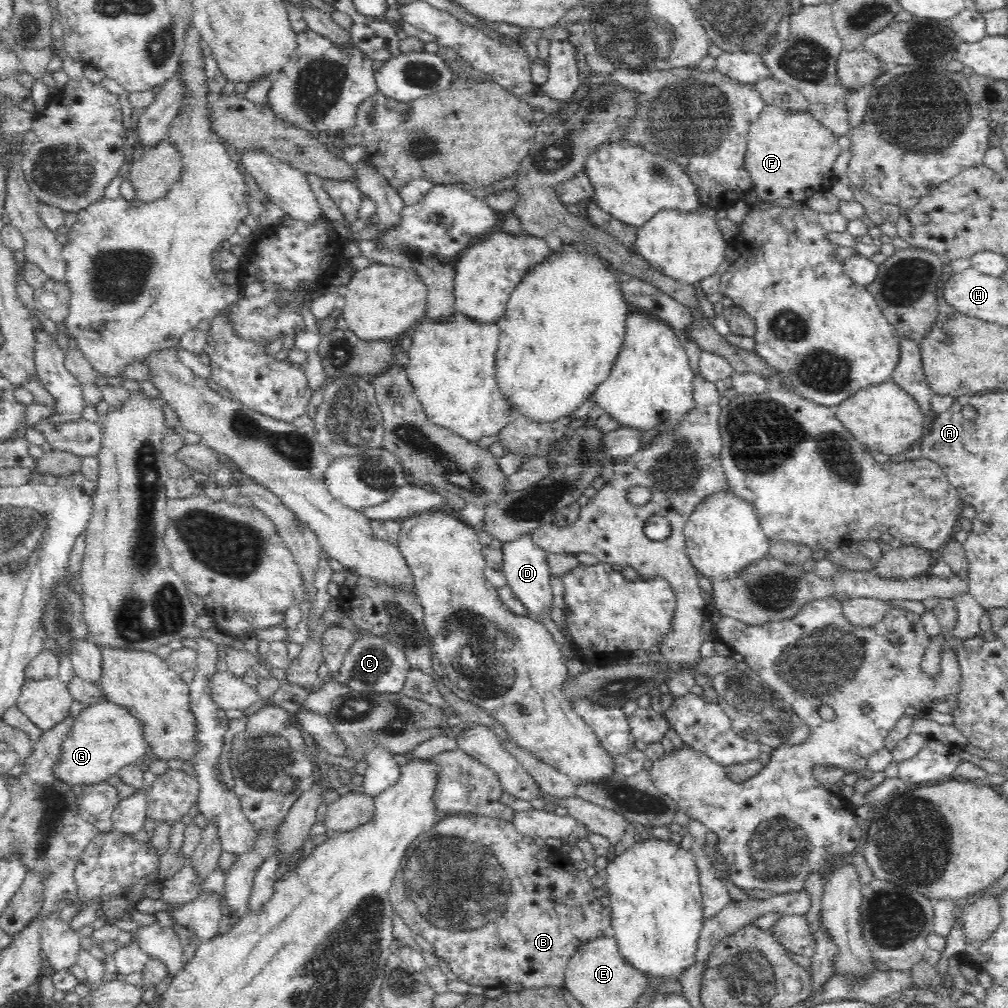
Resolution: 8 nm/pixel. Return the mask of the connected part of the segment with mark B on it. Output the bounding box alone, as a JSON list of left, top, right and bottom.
[389,815,610,988]

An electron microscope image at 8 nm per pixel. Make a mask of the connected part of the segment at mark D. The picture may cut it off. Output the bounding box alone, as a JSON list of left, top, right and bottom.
[503,536,555,624]

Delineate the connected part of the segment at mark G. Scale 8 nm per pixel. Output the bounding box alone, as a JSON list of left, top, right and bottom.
[52,700,147,788]

